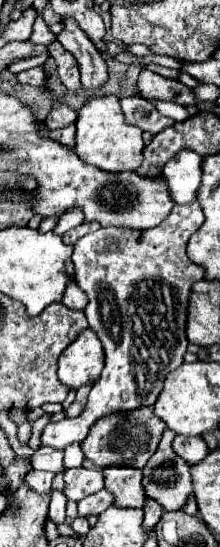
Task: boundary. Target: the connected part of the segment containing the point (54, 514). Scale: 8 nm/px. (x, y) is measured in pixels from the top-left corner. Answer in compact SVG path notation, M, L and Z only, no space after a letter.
M52 490L52 502L50 502L50 514L48 518L54 524L62 524L64 522L64 514L66 514L66 496L58 490Z

